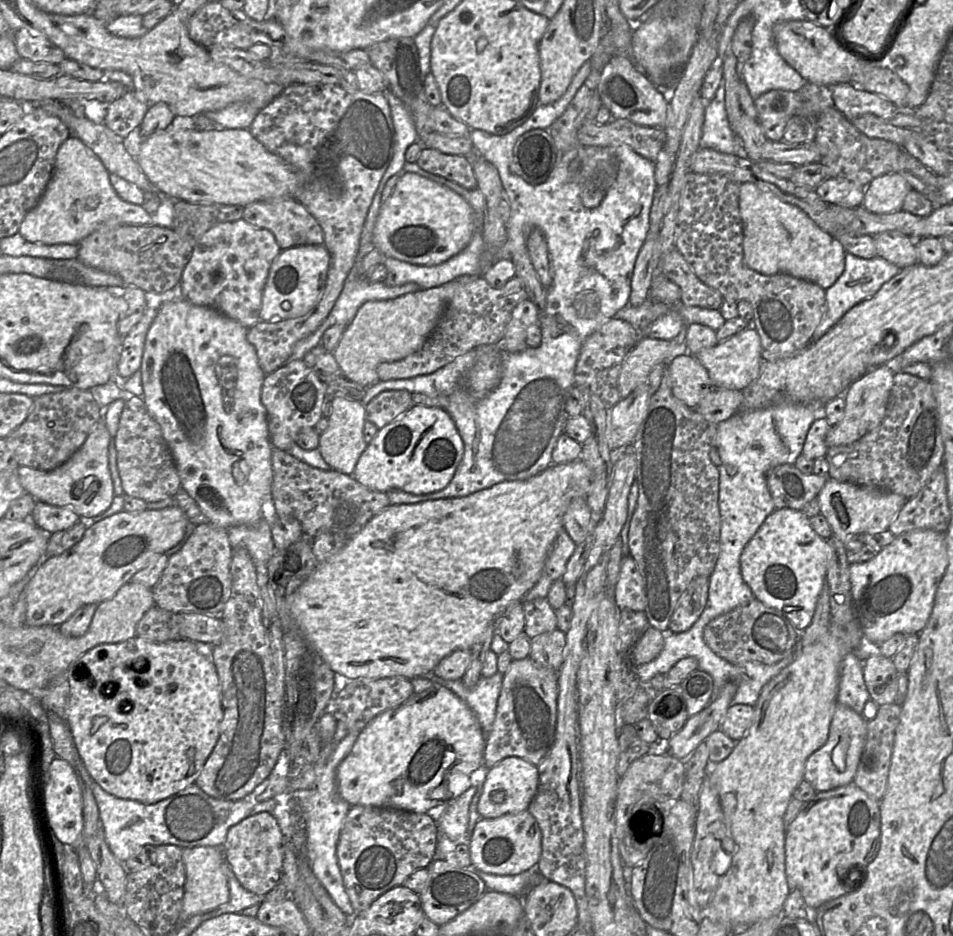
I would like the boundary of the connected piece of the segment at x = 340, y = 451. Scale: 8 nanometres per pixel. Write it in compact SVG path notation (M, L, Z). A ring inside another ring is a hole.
M334 398L331 400L333 411L328 418L329 426L321 434L319 450L325 462L332 470L353 475L355 467L368 446L364 440L364 426L367 421L366 406L361 401L354 401L347 398Z

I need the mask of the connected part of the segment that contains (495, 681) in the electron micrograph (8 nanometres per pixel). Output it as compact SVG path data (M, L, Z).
M496 672L491 677L487 677L487 678L481 677L478 683L473 688L465 687L461 679L443 680L434 676L433 674L429 676L422 676L422 677L430 678L436 684L436 686L444 686L450 689L459 698L461 698L464 702L466 702L466 704L469 706L469 708L474 712L475 716L477 717L487 742L488 734L491 731L496 716L498 699L502 689L503 674L501 674L500 672Z

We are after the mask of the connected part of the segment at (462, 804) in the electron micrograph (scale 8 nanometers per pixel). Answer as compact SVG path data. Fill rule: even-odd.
M470 786L462 795L445 806L433 807L426 812L430 815L435 813L435 821L443 836L455 841L467 830L470 803L476 792L476 786Z

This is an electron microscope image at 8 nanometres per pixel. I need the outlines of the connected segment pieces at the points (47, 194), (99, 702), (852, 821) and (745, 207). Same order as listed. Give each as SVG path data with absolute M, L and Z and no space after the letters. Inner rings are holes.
M69 137L57 152L53 174L43 195L26 215L18 232L30 242L78 245L109 220L128 225L153 225L152 216L141 205L125 202L118 196L109 174L101 160L82 141Z
M136 635L124 642L97 645L69 666L67 678L70 686L70 696L64 711L64 719L71 730L76 748L87 771L106 792L121 799L135 800L144 804L155 804L195 784L207 759L217 744L224 717L220 680L212 659L213 647L207 643L193 642L186 639L156 643ZM139 660L147 661L149 666L147 672L137 673L134 671L133 665Z
M854 783L816 792L787 827L785 873L790 890L799 890L811 910L836 899L861 883L861 876L880 847L879 802Z
M752 183L739 186L739 212L743 224L743 254L745 264L763 275L788 274L794 278L816 283L824 290L831 287L845 269L845 254L839 241L821 230L797 206L786 203L769 191Z

